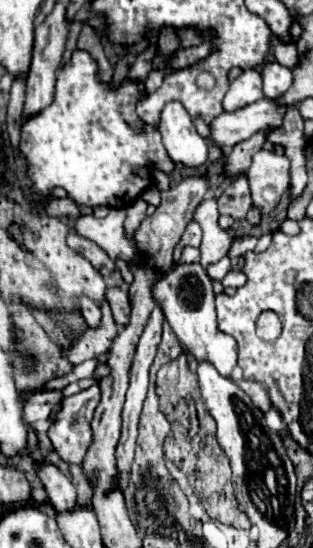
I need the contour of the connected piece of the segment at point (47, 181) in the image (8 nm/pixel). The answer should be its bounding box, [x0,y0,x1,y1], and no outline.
[20,50,174,208]

